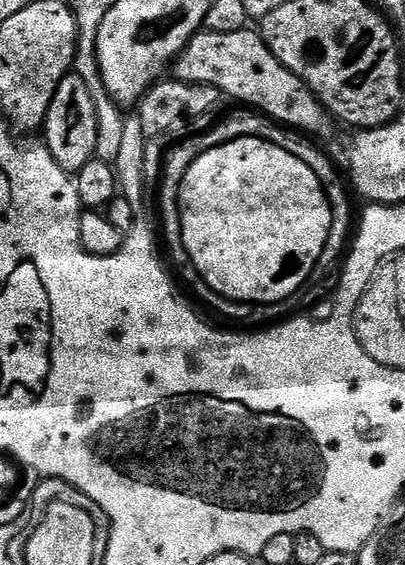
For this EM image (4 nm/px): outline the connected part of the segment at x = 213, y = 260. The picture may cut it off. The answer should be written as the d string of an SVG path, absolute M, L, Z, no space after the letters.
M235 139L202 153L202 157L198 157L198 161L186 169L186 177L180 186L180 224L186 253L212 292L245 305L283 304L303 283L307 284L311 280L312 270L318 265L318 257L322 257L322 249L326 249L326 241L330 237L332 210L324 186L318 181L314 169L306 165L306 161L298 161L294 153L286 153L286 149L278 149L278 145L270 145L261 139Z

